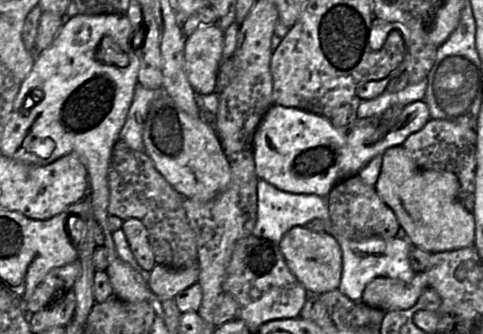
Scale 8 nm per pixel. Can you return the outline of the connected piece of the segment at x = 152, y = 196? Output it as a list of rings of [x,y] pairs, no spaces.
[[[143,151],[112,153],[108,172],[108,214],[123,221],[140,220],[147,229],[148,240],[156,264],[182,269],[198,263],[195,237],[183,206],[184,197],[158,172],[151,158]]]

